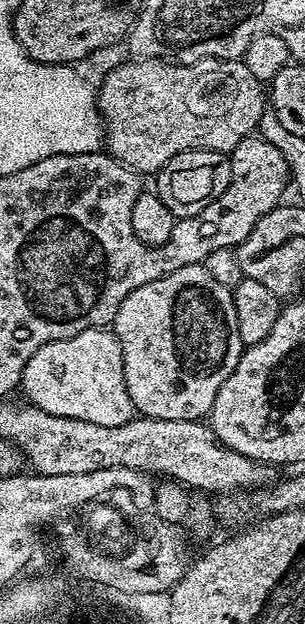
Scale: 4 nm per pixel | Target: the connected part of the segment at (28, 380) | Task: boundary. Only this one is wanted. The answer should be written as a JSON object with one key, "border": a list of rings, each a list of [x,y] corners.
{"border":[[[108,328],[104,329],[88,329],[79,335],[75,335],[71,339],[59,339],[55,343],[47,343],[43,347],[39,347],[39,351],[35,351],[35,355],[31,355],[31,359],[27,363],[27,367],[21,376],[20,388],[25,389],[28,404],[35,405],[37,408],[47,411],[51,415],[59,415],[67,419],[83,419],[87,423],[99,423],[99,427],[119,427],[123,423],[133,420],[135,410],[131,403],[131,395],[127,395],[127,383],[123,379],[123,355],[121,348],[117,342],[117,337]]]}

